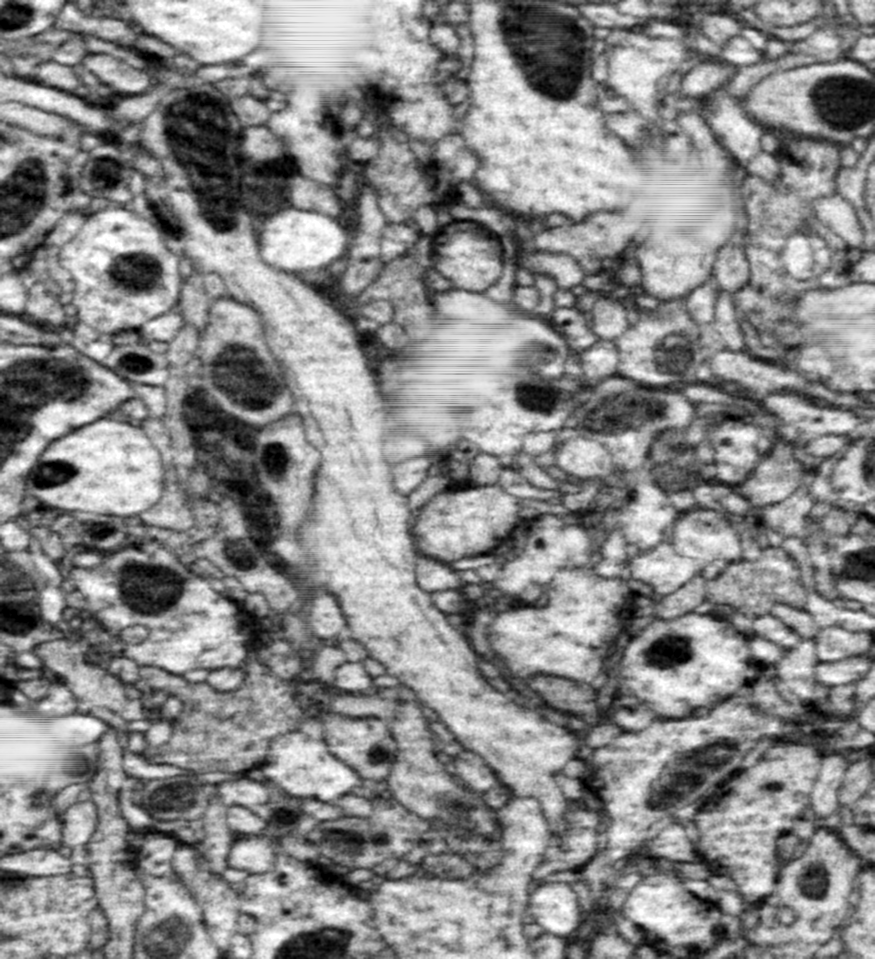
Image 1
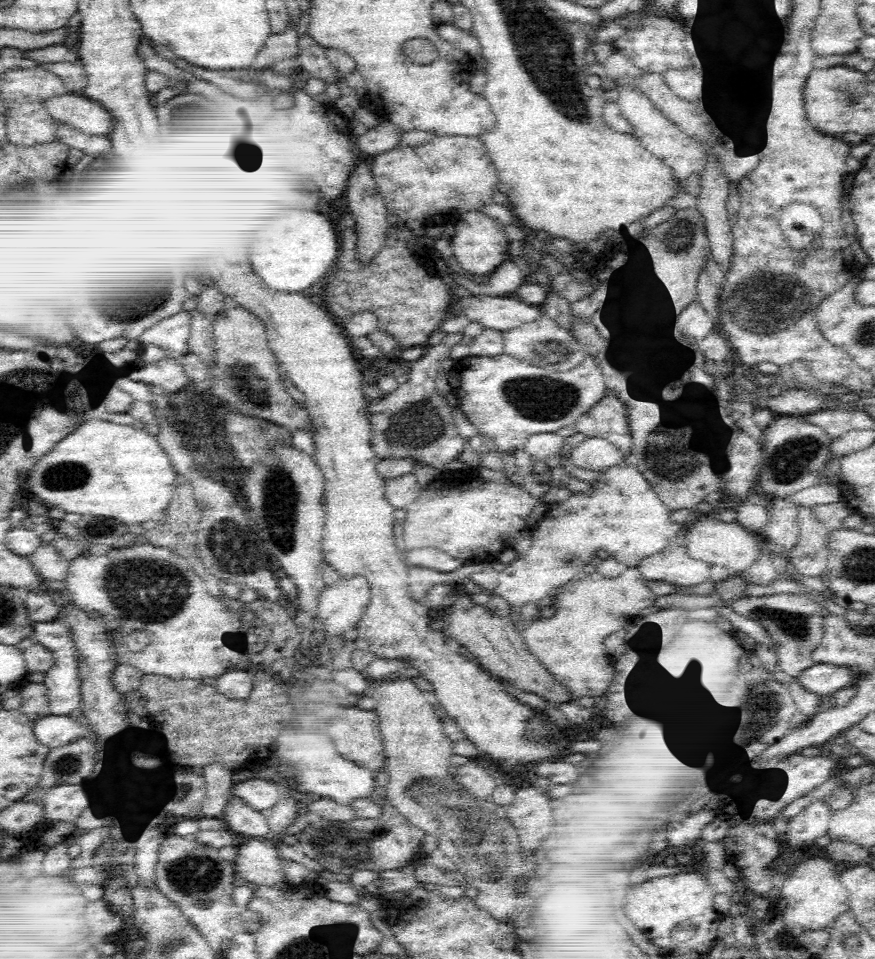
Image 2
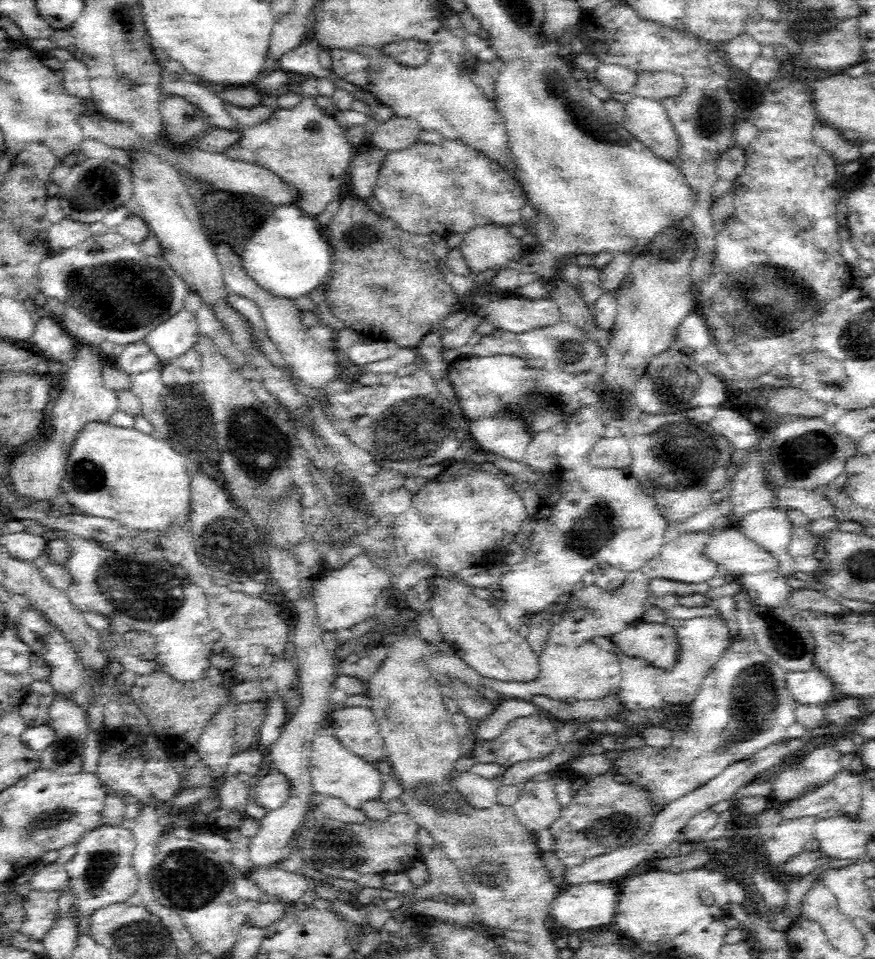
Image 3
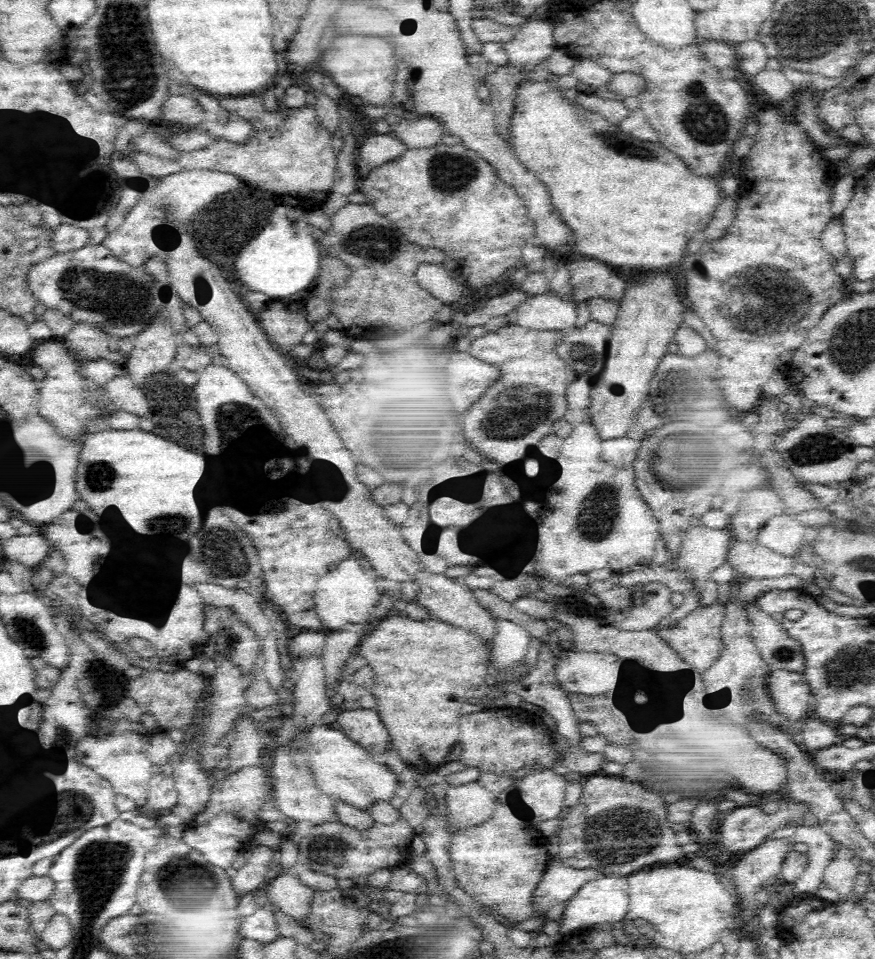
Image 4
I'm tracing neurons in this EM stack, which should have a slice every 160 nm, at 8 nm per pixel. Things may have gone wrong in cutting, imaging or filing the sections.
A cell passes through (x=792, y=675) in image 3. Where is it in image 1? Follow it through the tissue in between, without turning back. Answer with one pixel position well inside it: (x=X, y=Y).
(x=833, y=674)

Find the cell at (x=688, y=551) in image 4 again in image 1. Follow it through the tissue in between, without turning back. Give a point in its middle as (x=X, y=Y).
(x=663, y=568)

